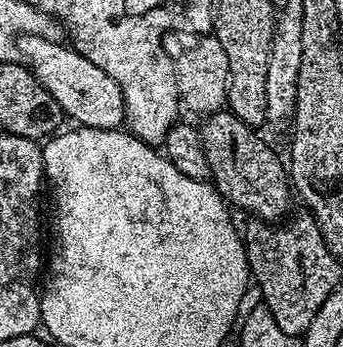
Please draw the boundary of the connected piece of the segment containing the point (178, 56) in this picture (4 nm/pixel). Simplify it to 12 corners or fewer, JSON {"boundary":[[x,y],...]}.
{"boundary":[[169,33],[180,102],[197,117],[226,106],[229,66],[216,34]]}

